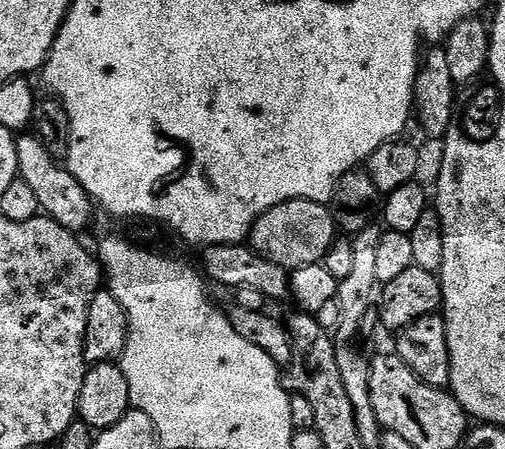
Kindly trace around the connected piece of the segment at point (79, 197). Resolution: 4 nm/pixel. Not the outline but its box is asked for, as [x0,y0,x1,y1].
[16,133,94,233]

